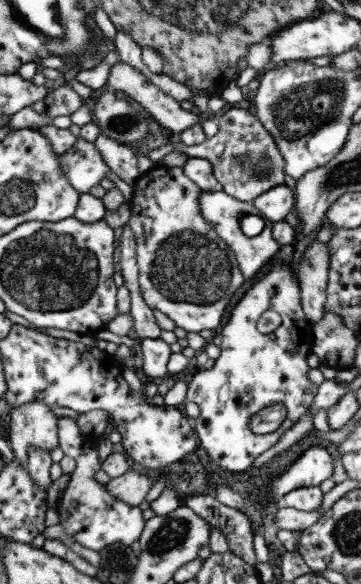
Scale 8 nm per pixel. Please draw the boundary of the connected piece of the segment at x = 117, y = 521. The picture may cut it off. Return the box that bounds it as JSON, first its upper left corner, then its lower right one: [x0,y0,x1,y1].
[56,416,145,552]

